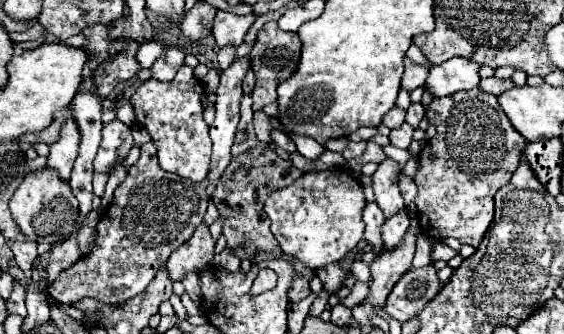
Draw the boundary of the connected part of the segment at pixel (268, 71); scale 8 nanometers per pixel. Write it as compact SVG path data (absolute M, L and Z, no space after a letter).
M267 22L259 34L257 34L257 42L251 50L251 70L255 72L255 88L251 92L253 96L253 110L261 110L265 104L271 104L277 100L277 84L283 78L289 78L289 74L293 74L293 70L297 68L299 62L299 54L301 54L301 42L297 34L289 34L283 32L277 22Z

